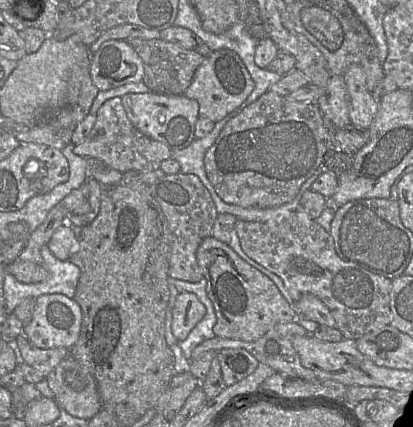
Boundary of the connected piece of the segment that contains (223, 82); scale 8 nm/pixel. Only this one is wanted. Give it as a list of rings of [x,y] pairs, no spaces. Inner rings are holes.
[[[220,49],[205,57],[184,95],[198,102],[199,117],[216,123],[239,107],[253,89],[254,81],[238,54],[229,49]]]

